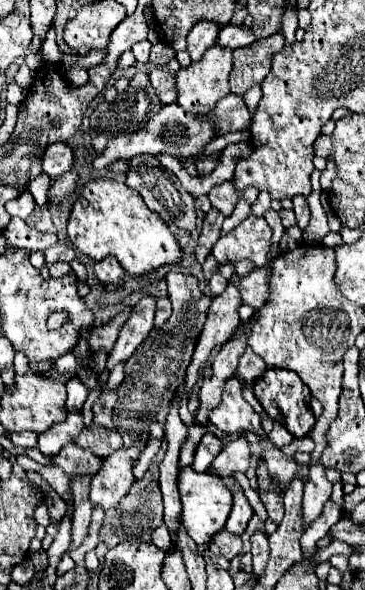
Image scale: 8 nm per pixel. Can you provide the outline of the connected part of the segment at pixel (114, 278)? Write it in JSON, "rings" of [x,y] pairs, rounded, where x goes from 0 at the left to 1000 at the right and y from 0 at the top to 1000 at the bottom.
{"rings":[[[293,436],[271,446],[260,446],[260,466],[277,480],[304,480],[304,483],[321,483],[321,486],[337,486],[337,469],[342,469],[342,459],[332,456],[326,442],[315,436]]]}

